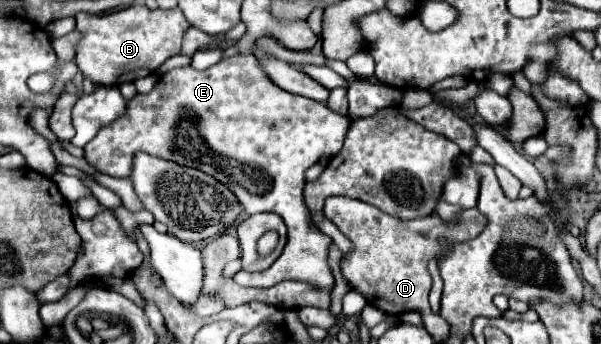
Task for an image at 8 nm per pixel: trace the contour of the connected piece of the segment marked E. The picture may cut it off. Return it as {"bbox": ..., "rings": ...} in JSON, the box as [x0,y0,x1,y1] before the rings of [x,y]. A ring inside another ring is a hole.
{"bbox":[84,55,348,289],"rings":[[[236,55],[230,59],[222,59],[220,63],[204,71],[194,71],[192,67],[186,67],[172,69],[170,73],[166,73],[166,77],[160,77],[152,93],[136,95],[134,99],[130,99],[126,113],[96,133],[96,137],[84,147],[84,157],[94,169],[102,169],[102,173],[112,177],[130,175],[130,161],[136,151],[174,161],[178,165],[190,165],[212,175],[236,195],[246,215],[264,211],[276,213],[284,219],[288,227],[288,243],[282,255],[272,263],[272,267],[260,273],[236,273],[234,281],[238,285],[270,287],[280,281],[302,281],[314,285],[316,289],[328,289],[334,285],[334,277],[328,265],[328,249],[332,245],[332,239],[310,227],[302,189],[306,183],[306,169],[312,167],[322,155],[332,157],[334,153],[338,153],[344,145],[346,129],[348,117],[332,111],[330,107],[326,107],[326,103],[318,103],[314,99],[306,99],[278,89],[258,69],[258,61],[254,55]],[[196,133],[208,147],[196,147]]]}

